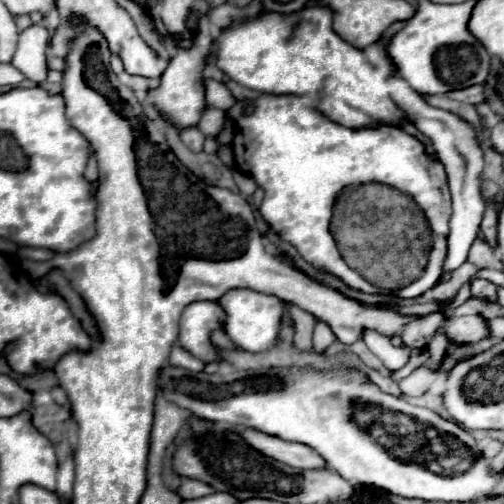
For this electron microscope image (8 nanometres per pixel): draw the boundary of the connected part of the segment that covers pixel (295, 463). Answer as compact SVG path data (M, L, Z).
M243 430L239 434L253 450L273 460L279 460L283 464L289 464L293 468L305 470L305 468L323 468L325 466L325 462L317 454L313 454L311 448L305 448L305 444L281 440L277 436L269 436L257 430Z

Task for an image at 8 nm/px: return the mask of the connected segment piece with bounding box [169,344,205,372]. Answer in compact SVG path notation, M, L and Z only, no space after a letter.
M173 346L171 348L171 354L169 354L169 364L177 366L177 368L185 368L185 370L191 370L191 372L201 372L203 370L203 362L193 358L187 350L183 350L181 346Z

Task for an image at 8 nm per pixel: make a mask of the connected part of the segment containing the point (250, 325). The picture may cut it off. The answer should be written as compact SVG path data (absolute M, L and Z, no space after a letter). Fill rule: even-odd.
M235 288L235 290L229 290L225 296L221 296L219 304L227 312L225 332L237 346L241 346L247 352L263 352L275 344L279 328L281 328L281 318L283 318L281 300L277 300L275 296L269 296L269 294Z

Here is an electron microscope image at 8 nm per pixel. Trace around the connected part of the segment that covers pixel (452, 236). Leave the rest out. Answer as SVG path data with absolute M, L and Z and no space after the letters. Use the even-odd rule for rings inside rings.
M391 76L389 86L391 86L393 100L409 114L409 118L413 120L417 130L421 130L431 140L435 154L437 154L439 162L445 166L445 172L449 178L449 190L451 190L451 198L453 198L453 216L451 216L451 232L449 232L449 250L447 250L447 260L445 260L443 276L441 276L441 278L447 278L451 270L459 268L467 260L467 252L469 252L473 240L477 238L479 224L481 224L481 218L485 212L485 202L483 202L483 194L481 194L483 166L485 166L483 148L479 144L475 128L469 122L465 122L463 118L459 118L457 114L429 106L423 100L423 96L413 92L413 88L409 88L399 76Z

